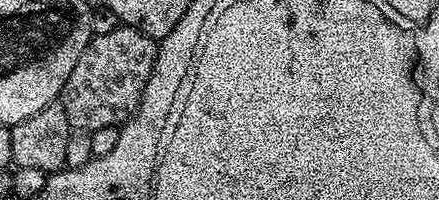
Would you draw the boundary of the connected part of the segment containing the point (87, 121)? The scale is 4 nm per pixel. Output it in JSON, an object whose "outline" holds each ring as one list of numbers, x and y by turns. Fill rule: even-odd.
{"outline":[[119,24,115,32,94,34,61,89,59,104,67,112,70,127,98,132,124,126,139,108,156,55,157,42,130,26]]}

